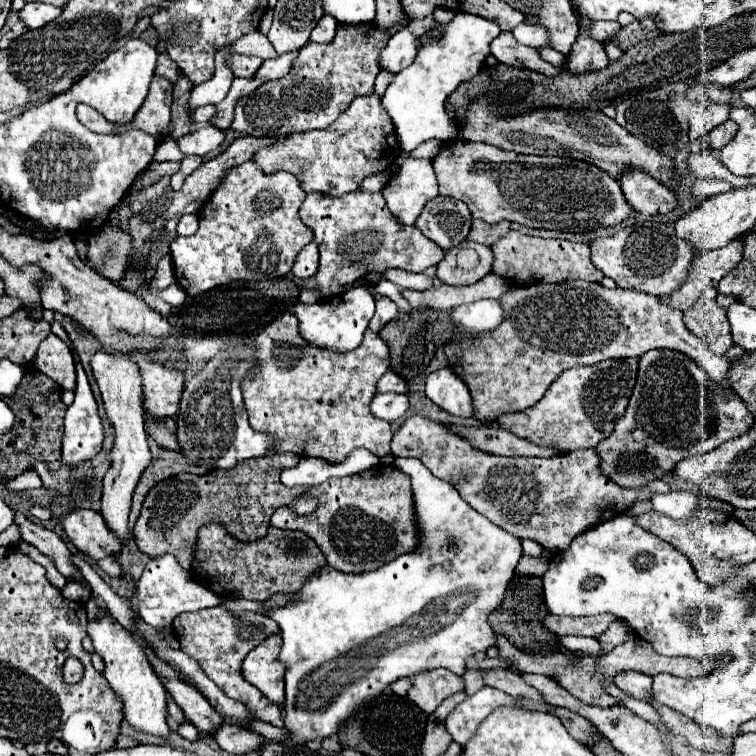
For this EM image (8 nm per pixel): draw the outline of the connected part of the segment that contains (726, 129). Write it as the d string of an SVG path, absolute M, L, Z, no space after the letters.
M726 119L722 125L718 125L716 129L712 129L708 133L708 143L714 147L714 149L720 149L722 145L726 145L732 137L736 135L736 123L732 119Z

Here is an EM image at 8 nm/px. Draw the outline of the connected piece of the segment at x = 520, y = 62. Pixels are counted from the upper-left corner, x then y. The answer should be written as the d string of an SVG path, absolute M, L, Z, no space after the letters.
M502 31L500 37L496 37L490 45L490 53L500 61L500 63L506 63L506 65L512 65L512 67L524 67L524 69L534 69L538 73L544 73L544 75L558 75L562 73L562 67L554 67L550 65L548 61L544 61L540 57L540 53L532 47L526 47L526 45L520 45L510 31Z

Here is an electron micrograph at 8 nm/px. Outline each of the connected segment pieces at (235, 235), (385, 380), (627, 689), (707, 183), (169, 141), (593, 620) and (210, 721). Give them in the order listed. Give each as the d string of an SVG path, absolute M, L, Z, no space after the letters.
M252 161L230 169L222 185L198 211L198 231L190 237L178 237L170 245L178 285L190 297L196 297L196 293L206 293L230 281L264 281L290 273L298 251L314 239L312 229L298 217L304 199L306 193L292 173L266 175Z
M388 371L382 375L382 379L378 381L378 391L384 393L384 391L394 391L394 393L406 393L408 391L408 385L394 373L394 371Z
M626 671L626 673L618 673L614 677L614 683L618 689L622 689L626 695L638 701L648 701L648 697L652 697L652 677L650 675Z
M696 179L696 181L692 181L690 189L692 189L694 197L712 197L712 195L730 191L732 185L726 181L718 181L718 179Z
M168 137L161 142L153 156L153 160L157 162L164 161L177 161L180 162L184 158L184 155L180 151L177 142L172 137Z
M610 613L592 615L592 617L556 617L546 615L544 629L552 629L556 635L584 635L584 637L598 637L606 631L608 623L614 617Z
M160 675L160 681L166 687L168 695L184 711L186 719L198 727L198 731L212 733L222 723L222 717L208 705L208 701L204 699L204 695L198 689L194 689L192 685L184 683L178 677L162 677Z

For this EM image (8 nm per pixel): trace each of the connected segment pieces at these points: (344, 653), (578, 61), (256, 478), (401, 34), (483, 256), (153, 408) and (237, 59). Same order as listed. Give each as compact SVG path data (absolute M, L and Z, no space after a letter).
M394 459L394 465L412 479L416 519L422 533L416 553L406 553L376 571L360 575L340 573L326 565L300 589L296 603L268 613L280 625L284 641L278 661L286 665L284 725L294 735L292 745L334 735L364 701L378 697L402 677L434 667L446 667L456 675L464 675L470 657L496 645L496 633L488 625L488 615L502 601L521 558L520 539L474 511L452 483L434 477L420 459Z
M580 17L580 35L568 55L568 69L572 73L586 73L586 71L602 69L604 65L608 65L604 43L590 37L592 23L594 21L588 21L588 17L586 19Z
M270 453L242 461L232 469L218 469L206 475L180 473L160 481L146 495L132 531L138 549L150 557L170 553L184 569L190 569L196 533L210 521L222 523L240 541L264 537L272 513L278 507L288 505L294 497L298 497L298 493L304 491L302 487L286 487L280 481L280 473L286 467L298 465L298 461L300 457L296 457L296 453Z
M404 27L390 37L386 49L380 53L380 67L398 73L412 65L418 49L420 49L418 37L410 31L410 27Z
M470 243L470 247L472 247L472 249L478 253L478 257L480 257L478 265L472 267L472 269L462 269L462 267L458 265L458 259L456 259L460 247L452 247L450 251L444 253L442 261L436 265L436 277L438 277L442 283L446 283L446 285L456 285L456 287L458 287L458 285L472 285L472 283L480 281L484 275L490 273L492 261L494 261L490 247L480 245L480 243Z
M136 359L142 375L142 405L148 419L162 421L178 413L178 401L184 389L184 373L176 373L158 363Z
M234 55L230 59L230 67L234 71L236 77L252 77L262 65L262 59L260 57L246 57L246 55Z

